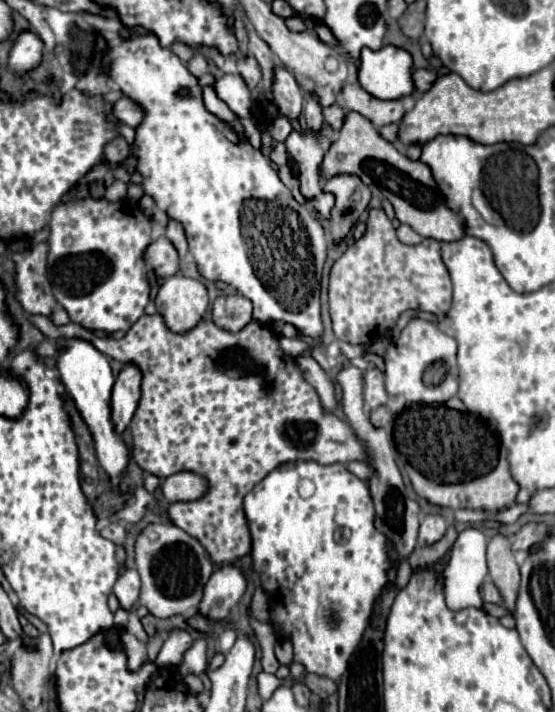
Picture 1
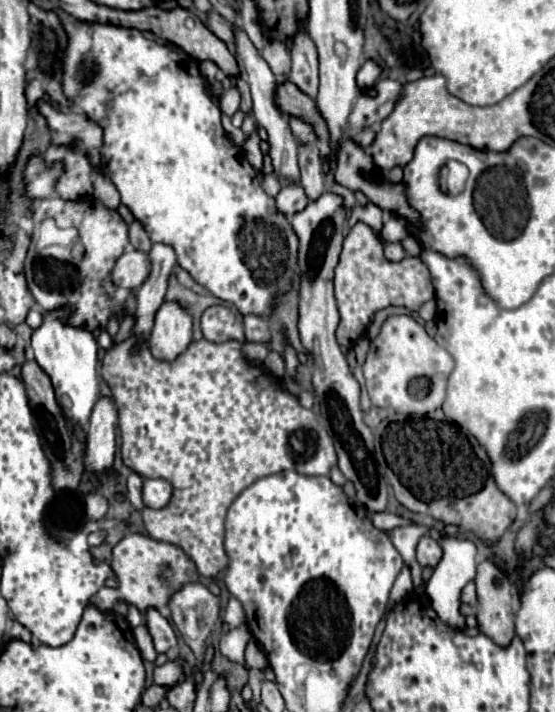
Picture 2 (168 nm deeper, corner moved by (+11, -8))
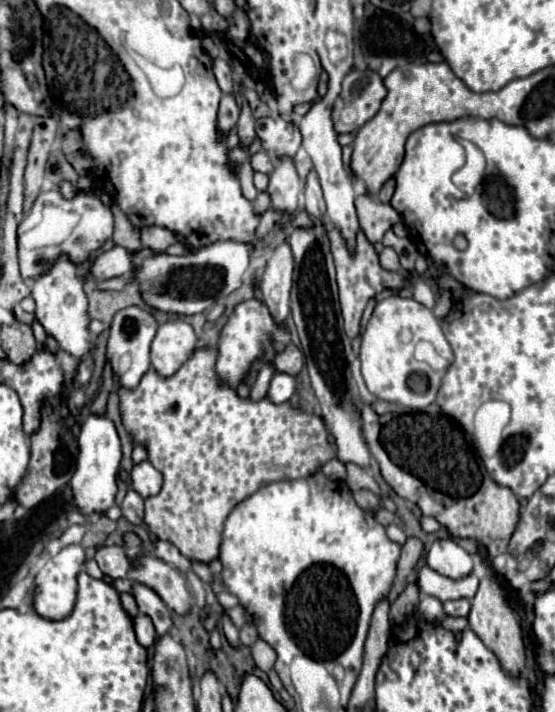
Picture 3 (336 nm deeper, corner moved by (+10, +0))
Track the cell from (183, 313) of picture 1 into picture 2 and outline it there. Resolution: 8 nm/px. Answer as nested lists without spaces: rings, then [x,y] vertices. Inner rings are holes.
[[[165,301],[157,313],[149,335],[149,349],[157,359],[173,361],[193,341],[193,317],[177,303]]]

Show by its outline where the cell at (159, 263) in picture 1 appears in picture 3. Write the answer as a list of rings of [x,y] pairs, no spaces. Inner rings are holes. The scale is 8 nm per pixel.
[[[114,245],[110,251],[100,253],[90,265],[90,275],[96,281],[118,277],[128,271],[130,271],[130,251],[118,245]]]

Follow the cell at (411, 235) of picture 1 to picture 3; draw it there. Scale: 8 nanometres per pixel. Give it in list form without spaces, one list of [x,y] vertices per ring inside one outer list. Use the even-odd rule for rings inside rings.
[[[384,247],[384,251],[380,253],[380,265],[386,269],[386,271],[400,271],[400,261],[398,261],[398,255],[392,247]]]

